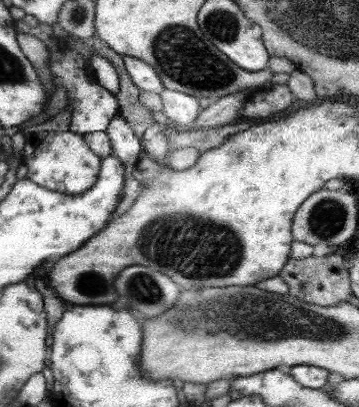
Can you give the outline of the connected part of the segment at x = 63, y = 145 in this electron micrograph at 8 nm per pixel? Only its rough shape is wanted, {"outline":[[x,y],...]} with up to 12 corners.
{"outline":[[25,132],[21,163],[36,185],[76,196],[101,158],[80,134]]}

